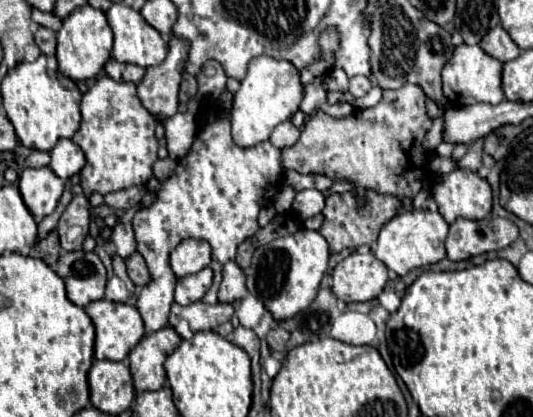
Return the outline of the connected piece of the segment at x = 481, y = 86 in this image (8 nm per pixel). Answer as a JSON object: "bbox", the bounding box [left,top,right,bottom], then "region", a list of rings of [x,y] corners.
{"bbox":[442,44,504,106],"region":[[[460,44],[454,48],[452,58],[446,62],[442,70],[444,94],[448,98],[448,106],[466,106],[466,104],[500,104],[504,100],[502,92],[502,62],[488,56],[480,46]]]}

